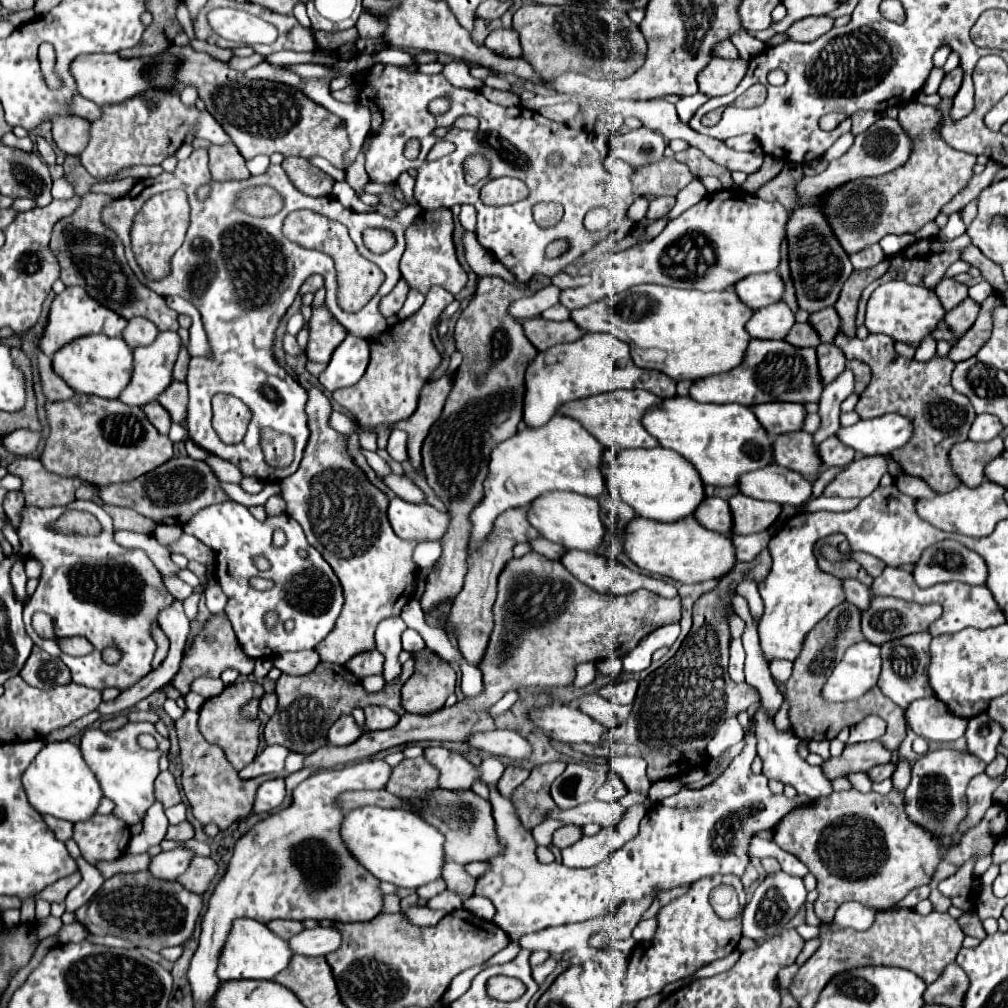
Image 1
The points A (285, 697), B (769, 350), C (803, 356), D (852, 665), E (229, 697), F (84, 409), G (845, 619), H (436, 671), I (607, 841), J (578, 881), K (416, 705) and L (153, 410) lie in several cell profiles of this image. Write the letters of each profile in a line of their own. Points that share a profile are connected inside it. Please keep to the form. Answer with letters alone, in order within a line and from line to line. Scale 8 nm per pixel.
A
B C
D
E
F
G
H K
I
J
L

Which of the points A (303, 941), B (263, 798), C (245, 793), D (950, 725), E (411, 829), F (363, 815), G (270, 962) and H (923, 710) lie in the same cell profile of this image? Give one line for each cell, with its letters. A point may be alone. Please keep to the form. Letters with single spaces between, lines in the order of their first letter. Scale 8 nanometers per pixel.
A
B
C
D H
E F
G

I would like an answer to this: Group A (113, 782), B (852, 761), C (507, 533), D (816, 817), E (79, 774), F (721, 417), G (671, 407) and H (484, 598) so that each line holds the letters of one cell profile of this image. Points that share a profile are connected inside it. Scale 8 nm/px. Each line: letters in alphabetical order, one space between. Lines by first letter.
A
B
C H
D
E
F G

